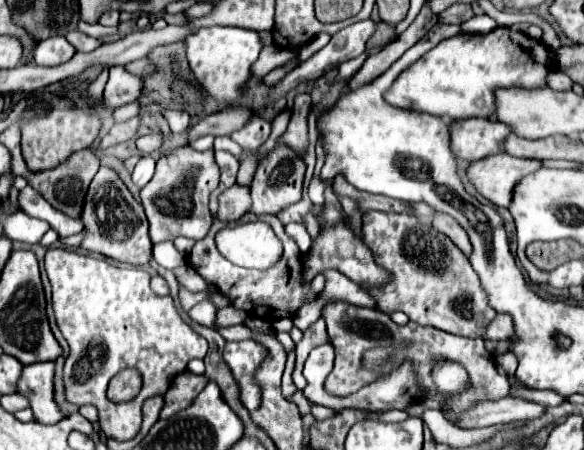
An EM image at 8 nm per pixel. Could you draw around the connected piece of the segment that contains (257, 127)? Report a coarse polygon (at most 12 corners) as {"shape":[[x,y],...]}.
{"shape":[[260,114],[232,134],[244,152],[256,152],[270,136]]}

